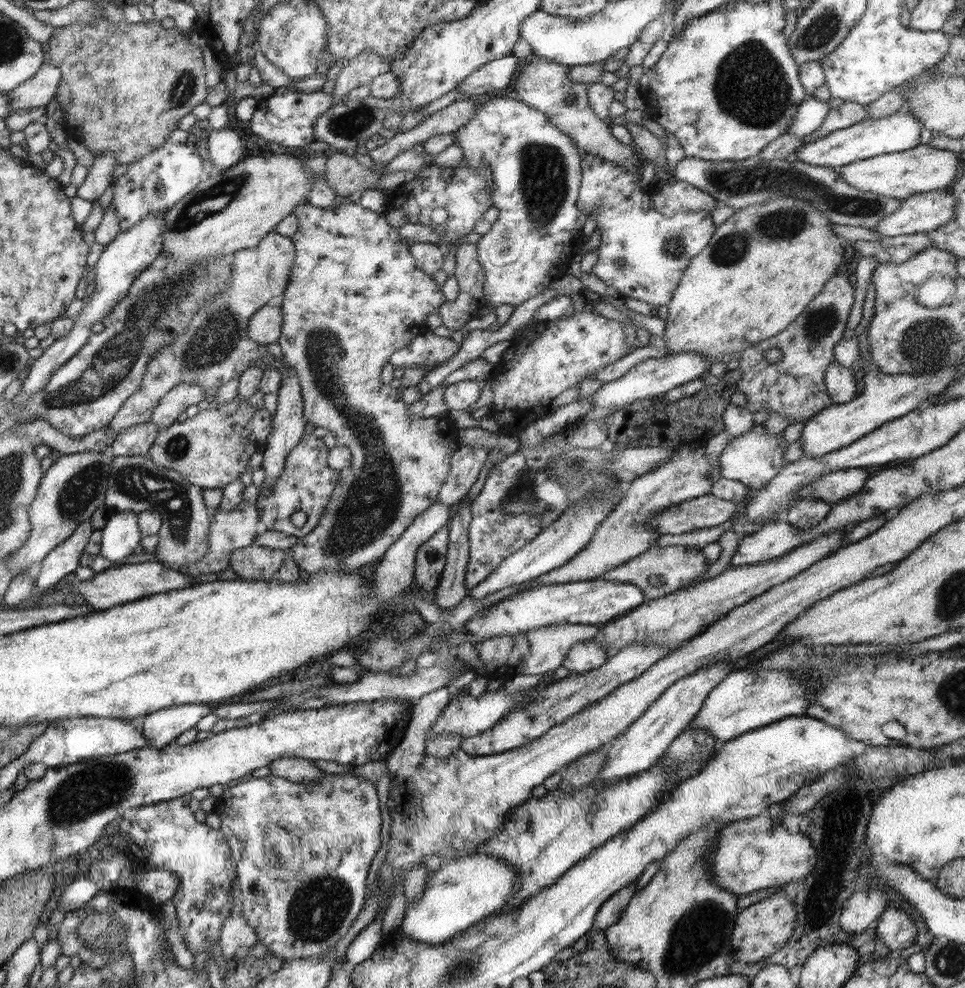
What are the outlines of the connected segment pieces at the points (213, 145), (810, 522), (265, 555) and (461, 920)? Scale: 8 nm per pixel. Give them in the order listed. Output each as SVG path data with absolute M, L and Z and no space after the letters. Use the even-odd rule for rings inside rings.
M224 128L213 130L208 138L210 164L214 166L214 175L226 172L228 168L238 165L242 158L242 142L239 132Z
M801 498L787 512L787 522L798 530L810 530L818 526L830 512L831 504L821 500Z
M254 544L235 550L230 557L232 570L248 580L277 581L279 568L285 559L284 550L272 550Z
M474 852L470 856L460 856L454 860L443 860L442 865L436 871L427 872L427 880L424 892L420 898L414 899L405 908L402 923L397 929L406 938L414 942L426 945L442 944L456 934L466 930L469 926L477 924L490 913L503 907L513 895L517 872L508 863L495 857Z

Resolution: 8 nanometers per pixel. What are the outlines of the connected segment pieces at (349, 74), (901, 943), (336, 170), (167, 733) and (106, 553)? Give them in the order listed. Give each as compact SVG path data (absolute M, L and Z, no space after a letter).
M372 51L361 52L350 62L344 64L338 78L335 79L336 85L332 92L334 105L332 106L342 104L344 95L348 94L353 88L369 85L376 75L388 71L389 64L383 56Z
M885 908L879 916L876 926L877 937L879 936L882 939L882 942L885 946L888 946L893 954L898 954L900 950L912 946L917 940L918 928L914 920L912 920L910 914L906 914L900 908Z
M336 150L328 153L325 180L330 188L346 197L357 190L376 189L382 177L370 172L355 157Z
M186 703L171 708L157 710L144 718L143 735L149 740L149 746L155 749L165 747L171 740L197 726L205 716L211 714L212 706L206 703Z
M132 510L109 514L102 529L100 556L113 564L124 563L143 537L138 519L138 513Z

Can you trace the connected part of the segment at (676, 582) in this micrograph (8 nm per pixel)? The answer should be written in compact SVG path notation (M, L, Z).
M652 546L645 553L636 556L636 558L631 558L628 562L601 574L600 578L596 578L596 580L634 584L634 586L642 590L645 601L652 601L678 591L684 584L692 582L694 578L700 578L700 575L709 566L710 563L702 554L702 549L698 547Z

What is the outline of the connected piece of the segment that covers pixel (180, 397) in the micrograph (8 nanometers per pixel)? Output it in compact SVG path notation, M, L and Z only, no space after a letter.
M182 382L161 398L160 404L153 410L152 421L160 430L168 428L177 421L178 415L182 414L188 406L198 404L201 400L206 400L205 390L194 382Z

